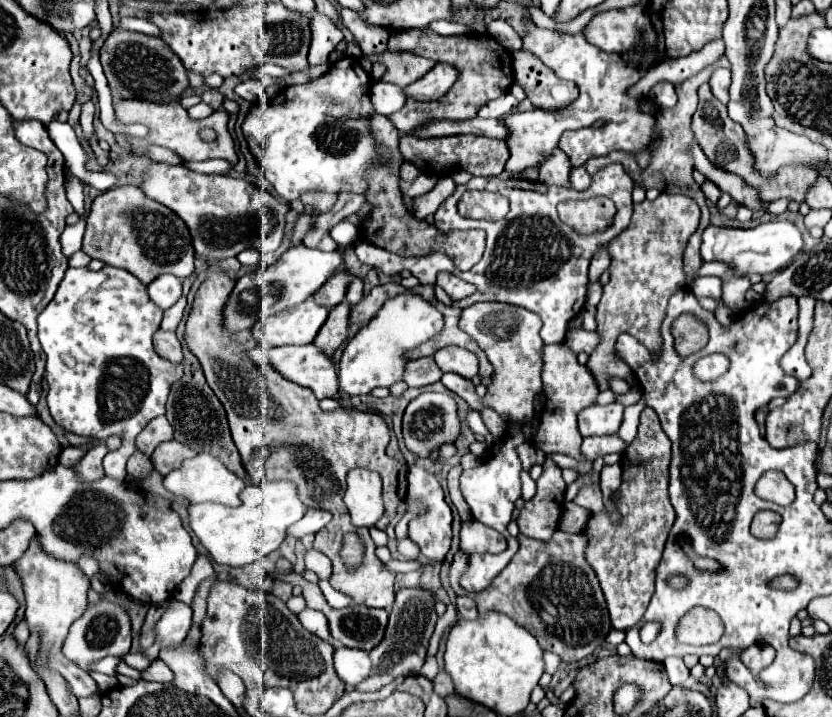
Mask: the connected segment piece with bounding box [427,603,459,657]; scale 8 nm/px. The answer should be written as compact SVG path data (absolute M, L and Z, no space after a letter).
M449 603L449 605L447 605L445 615L441 615L441 617L439 617L439 621L437 621L435 633L433 633L431 643L429 643L429 649L427 649L427 657L433 657L433 655L437 653L437 647L439 647L439 641L441 641L441 637L443 637L445 629L453 627L453 625L457 623L457 619L459 619L459 615L457 615L457 607L455 607L453 603Z

